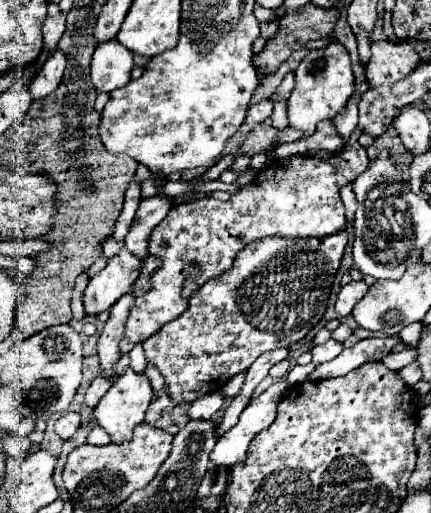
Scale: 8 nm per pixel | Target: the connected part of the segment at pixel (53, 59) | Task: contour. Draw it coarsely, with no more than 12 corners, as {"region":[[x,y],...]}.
{"region":[[52,53],[30,83],[32,99],[56,91],[66,67],[64,53]]}

